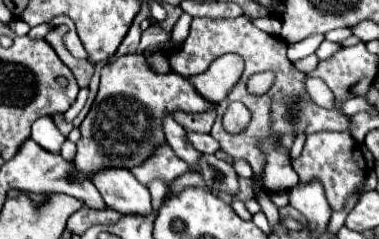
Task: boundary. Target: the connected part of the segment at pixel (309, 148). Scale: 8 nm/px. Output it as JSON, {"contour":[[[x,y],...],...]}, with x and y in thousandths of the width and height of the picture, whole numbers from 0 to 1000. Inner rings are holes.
{"contour":[[[831,552],[810,569],[799,636],[773,669],[773,711],[789,728],[789,770],[842,745],[858,778],[863,845],[879,879],[900,879],[905,845],[942,795],[958,762],[958,636],[921,552]]]}

